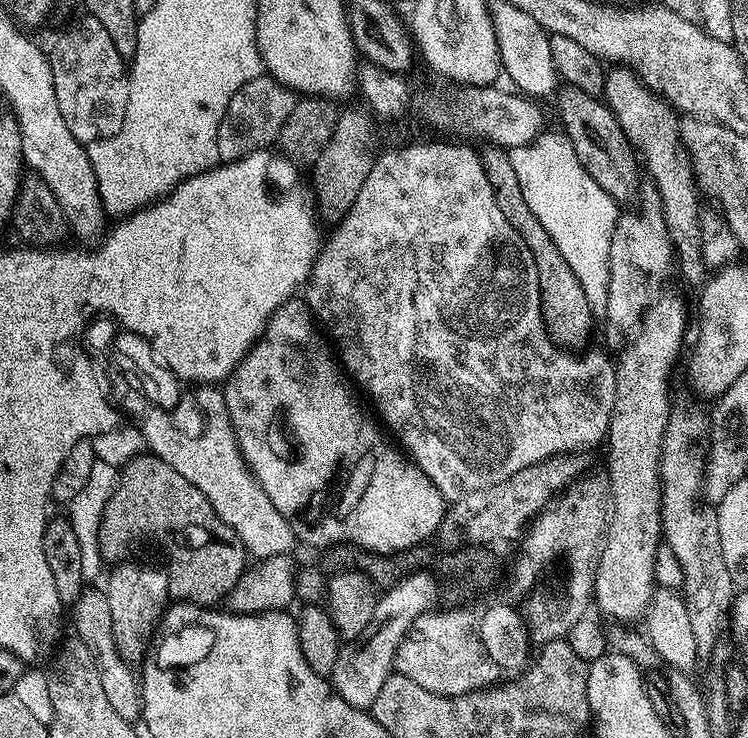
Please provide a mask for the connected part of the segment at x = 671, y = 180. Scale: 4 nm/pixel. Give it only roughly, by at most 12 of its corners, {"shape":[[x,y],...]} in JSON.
{"shape":[[631,68],[602,99],[652,175],[675,267],[703,285],[702,196],[681,117]]}

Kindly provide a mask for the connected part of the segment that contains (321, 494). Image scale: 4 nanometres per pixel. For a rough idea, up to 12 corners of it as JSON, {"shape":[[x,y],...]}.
{"shape":[[303,299],[223,385],[301,545],[400,552],[445,498]]}

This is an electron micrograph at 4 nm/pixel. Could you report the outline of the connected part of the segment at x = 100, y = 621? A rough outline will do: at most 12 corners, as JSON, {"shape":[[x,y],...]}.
{"shape":[[92,586],[70,620],[116,713],[141,719],[141,677],[118,654],[107,591]]}

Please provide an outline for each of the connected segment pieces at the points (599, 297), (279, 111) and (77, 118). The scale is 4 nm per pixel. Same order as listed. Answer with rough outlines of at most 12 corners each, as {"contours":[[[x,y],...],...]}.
{"contours":[[[563,131],[510,155],[526,206],[582,282],[610,290],[618,205]],[[246,82],[218,126],[220,160],[275,145],[297,93]],[[85,15],[50,48],[54,94],[87,146],[126,118],[128,73]]]}

